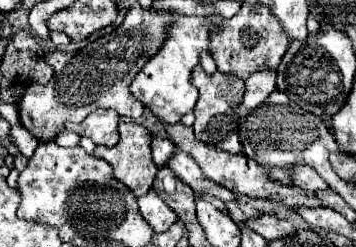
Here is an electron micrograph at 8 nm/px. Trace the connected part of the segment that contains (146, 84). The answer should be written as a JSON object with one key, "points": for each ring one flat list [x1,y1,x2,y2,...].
{"points":[[175,17,175,23,169,29,169,37,163,49,147,61,147,65,137,73,131,83,131,93,139,99,151,113,165,125,177,123,185,113,189,113,197,103,197,89,191,85,191,71,199,65,199,53,207,51,207,41,211,35,211,23,219,23,223,17]]}

